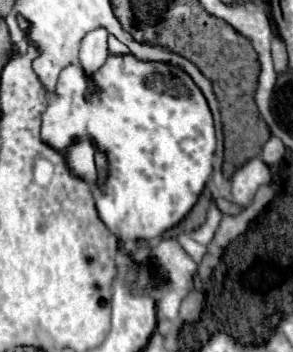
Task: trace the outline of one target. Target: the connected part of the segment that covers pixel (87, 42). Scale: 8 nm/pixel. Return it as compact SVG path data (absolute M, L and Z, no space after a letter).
M94 30L90 34L86 34L84 42L82 42L82 50L80 50L80 66L82 66L82 72L86 74L86 78L90 80L90 76L94 72L98 72L106 58L108 58L108 34L106 30Z

